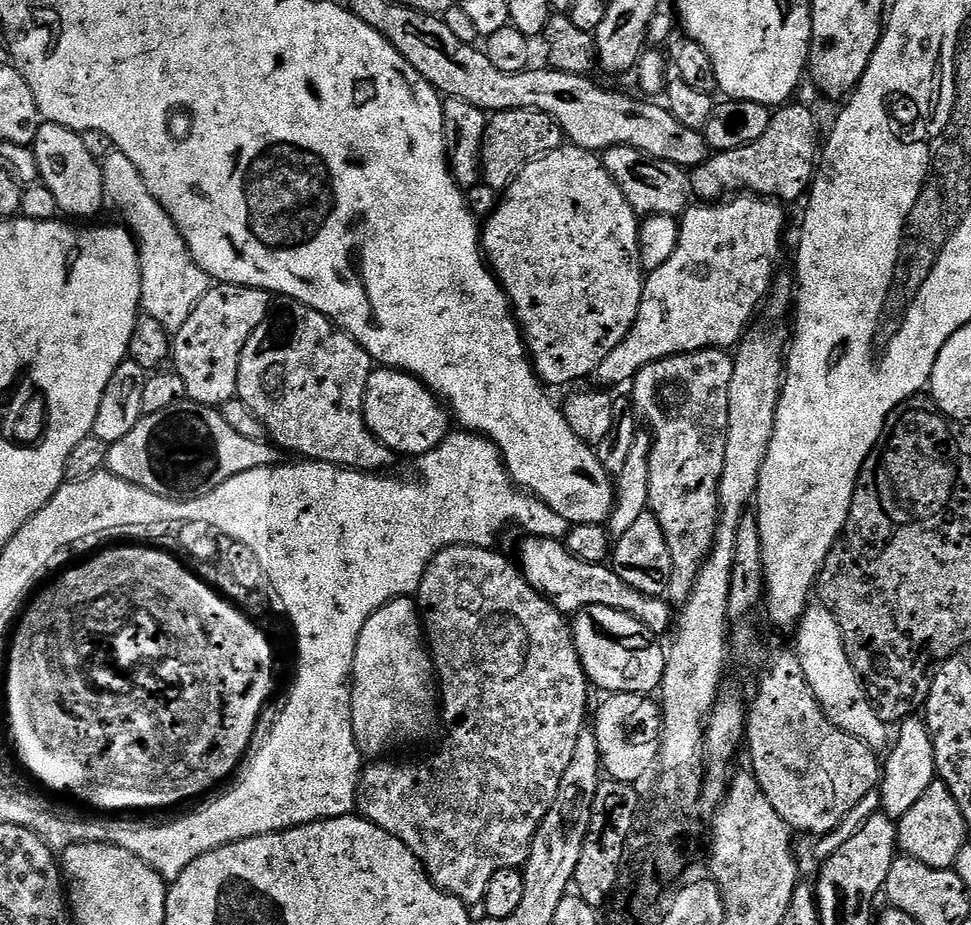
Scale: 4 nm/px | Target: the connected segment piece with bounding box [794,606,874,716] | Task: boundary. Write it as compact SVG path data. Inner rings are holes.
M809 606L795 629L797 632L794 651L800 658L802 670L808 675L810 686L820 699L820 705L824 707L825 712L857 712L860 716L868 716L872 712L873 715L874 708L866 695L865 685L844 649L844 636L838 636L840 624L834 624L836 614L828 606L820 607L822 608Z

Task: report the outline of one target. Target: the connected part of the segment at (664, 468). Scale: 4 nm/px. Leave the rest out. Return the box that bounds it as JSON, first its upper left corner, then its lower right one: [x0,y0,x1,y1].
[634,348,734,606]

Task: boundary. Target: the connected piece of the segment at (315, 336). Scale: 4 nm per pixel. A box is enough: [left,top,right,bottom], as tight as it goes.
[238,300,394,470]

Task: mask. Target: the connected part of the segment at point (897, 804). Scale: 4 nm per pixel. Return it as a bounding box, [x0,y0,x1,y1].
[878,714,938,818]

